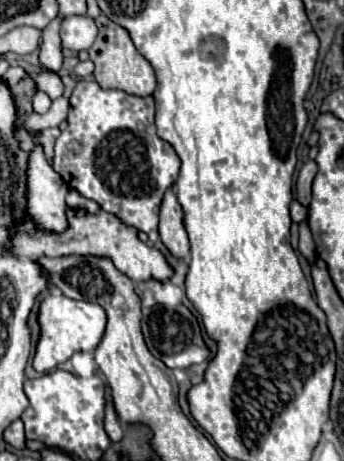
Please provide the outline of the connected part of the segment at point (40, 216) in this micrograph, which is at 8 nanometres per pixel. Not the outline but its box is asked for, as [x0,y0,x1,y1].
[27,147,67,231]

